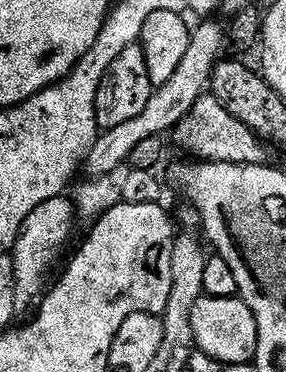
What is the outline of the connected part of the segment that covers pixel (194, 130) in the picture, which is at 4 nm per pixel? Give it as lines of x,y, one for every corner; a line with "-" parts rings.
210,93
203,94
197,105
189,109
187,116
175,127
173,138
181,150
191,154
188,156
204,163
242,163
245,167
262,167
268,162
268,144
237,121
237,117
233,117
233,113
222,107

